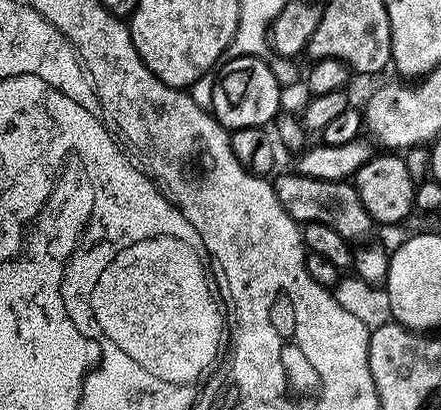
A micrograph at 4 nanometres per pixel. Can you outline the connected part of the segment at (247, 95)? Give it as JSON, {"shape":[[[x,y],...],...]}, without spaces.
{"shape":[[[235,55],[227,58],[217,68],[217,75],[218,80],[210,91],[208,107],[223,127],[238,131],[245,127],[265,128],[269,125],[268,123],[275,122],[284,91],[279,87],[269,62],[265,58],[257,55]]]}

